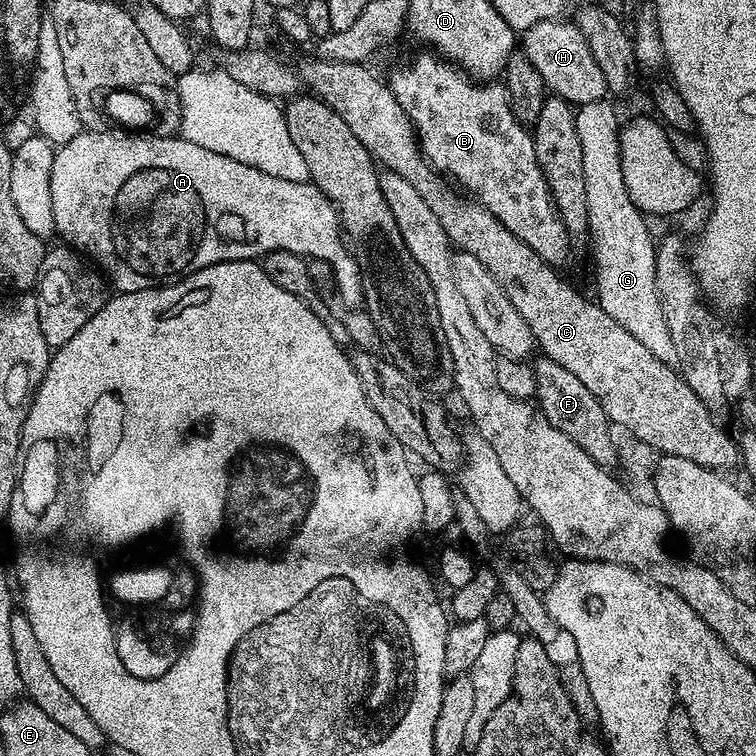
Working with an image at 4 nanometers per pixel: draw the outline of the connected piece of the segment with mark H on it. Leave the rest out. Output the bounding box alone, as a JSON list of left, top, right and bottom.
[522,18,609,106]

